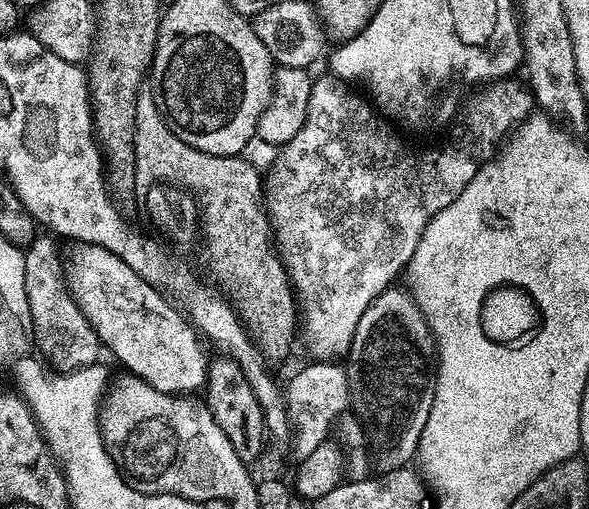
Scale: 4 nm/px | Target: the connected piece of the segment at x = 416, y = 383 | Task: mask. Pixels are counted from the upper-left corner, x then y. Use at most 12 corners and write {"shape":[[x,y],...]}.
{"shape":[[410,292],[361,314],[345,371],[374,467],[416,459],[437,375]]}

